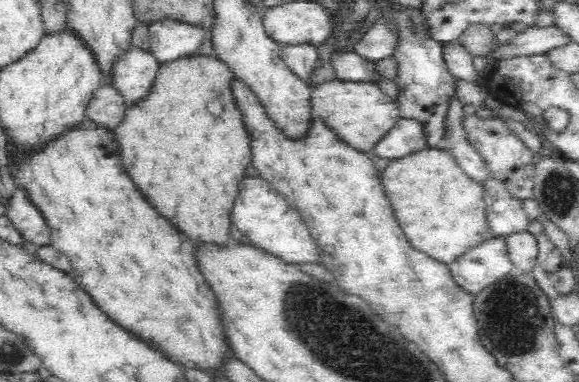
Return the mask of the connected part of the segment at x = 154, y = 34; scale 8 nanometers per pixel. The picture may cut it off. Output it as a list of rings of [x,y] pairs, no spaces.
[[[160,18],[147,26],[149,49],[160,64],[196,54],[206,32],[197,25],[172,18]]]

